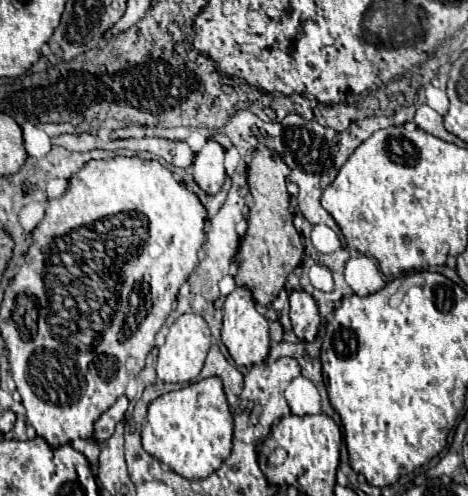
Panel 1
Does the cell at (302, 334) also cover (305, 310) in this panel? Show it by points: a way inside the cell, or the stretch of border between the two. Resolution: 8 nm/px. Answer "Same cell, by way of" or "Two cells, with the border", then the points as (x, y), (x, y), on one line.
Same cell, by way of (302, 323)

